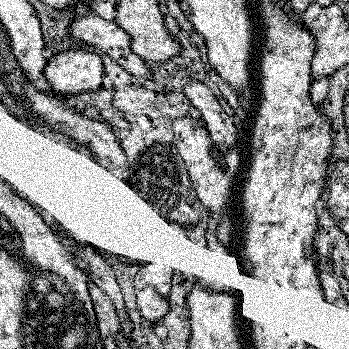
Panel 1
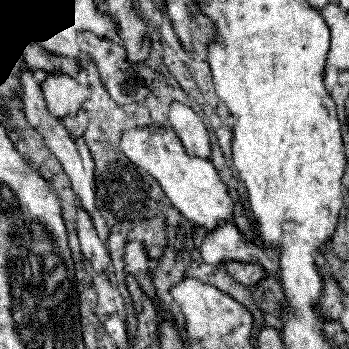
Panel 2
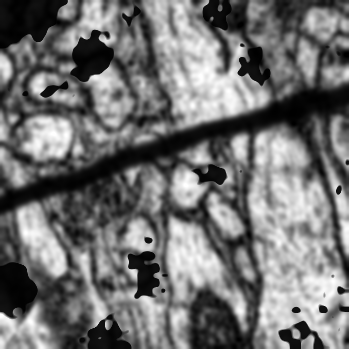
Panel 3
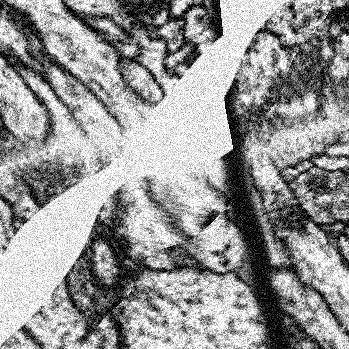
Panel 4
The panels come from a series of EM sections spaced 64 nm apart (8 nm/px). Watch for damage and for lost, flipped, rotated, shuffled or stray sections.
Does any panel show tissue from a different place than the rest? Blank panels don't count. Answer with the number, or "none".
4

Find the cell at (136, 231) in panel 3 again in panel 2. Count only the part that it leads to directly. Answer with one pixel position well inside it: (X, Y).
(151, 232)

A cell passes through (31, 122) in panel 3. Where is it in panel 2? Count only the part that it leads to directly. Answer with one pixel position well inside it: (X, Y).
(63, 95)

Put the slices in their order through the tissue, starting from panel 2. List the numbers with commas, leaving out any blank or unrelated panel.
2, 1, 3

